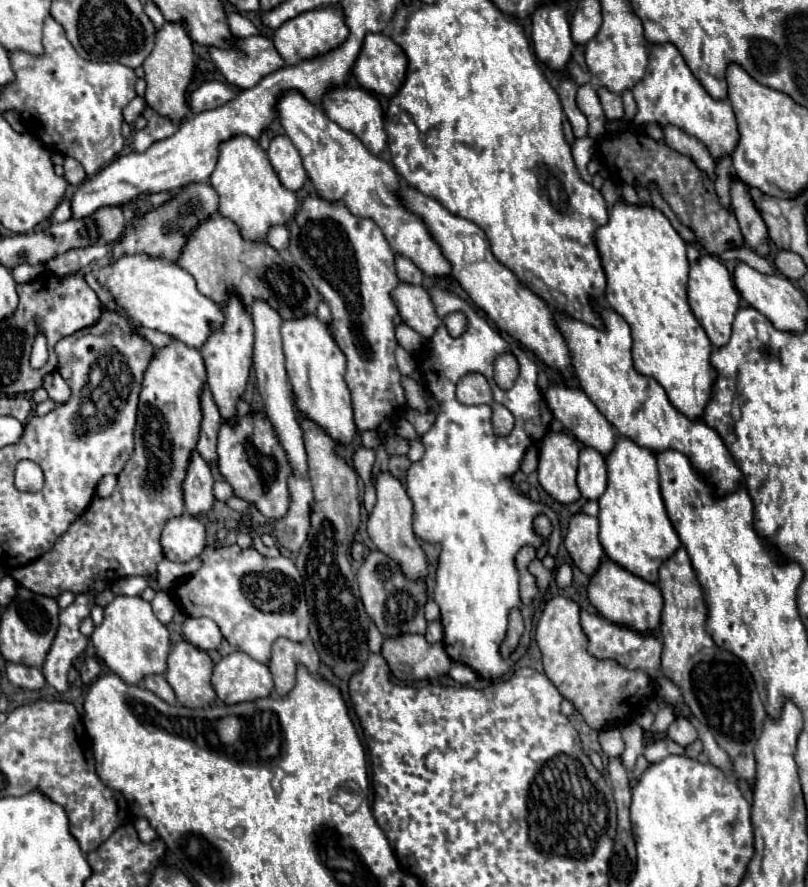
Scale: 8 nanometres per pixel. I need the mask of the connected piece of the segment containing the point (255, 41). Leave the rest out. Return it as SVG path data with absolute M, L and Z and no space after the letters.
M247 37L247 39L237 39L237 43L231 47L231 49L217 49L217 47L211 47L209 49L209 53L211 53L211 59L215 61L215 65L217 65L217 61L219 61L219 71L223 73L223 77L225 77L225 81L231 85L231 87L237 87L237 89L249 89L249 87L255 87L265 75L269 75L269 71L277 71L277 67L283 67L285 65L285 61L281 59L281 55L277 53L277 49L273 47L273 41L271 39L267 39L267 37Z

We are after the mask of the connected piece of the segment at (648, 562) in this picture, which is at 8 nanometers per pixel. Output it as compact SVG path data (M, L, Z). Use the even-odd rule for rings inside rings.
M621 437L605 463L609 479L607 491L599 497L597 515L603 551L613 563L621 565L633 575L649 583L657 583L657 567L661 567L661 559L665 559L665 555L673 555L673 551L681 547L681 541L663 505L655 453Z

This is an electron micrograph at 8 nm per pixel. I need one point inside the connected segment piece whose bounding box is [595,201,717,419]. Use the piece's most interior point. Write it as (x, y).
(644, 259)

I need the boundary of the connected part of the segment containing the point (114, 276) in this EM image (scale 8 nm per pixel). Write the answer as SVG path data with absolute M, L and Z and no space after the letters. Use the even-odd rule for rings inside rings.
M127 255L113 265L99 267L97 279L109 289L117 305L123 307L137 325L175 337L187 347L203 347L205 339L209 339L209 335L217 331L221 323L225 323L221 307L197 291L195 279L185 269L165 259L153 259L149 255Z

